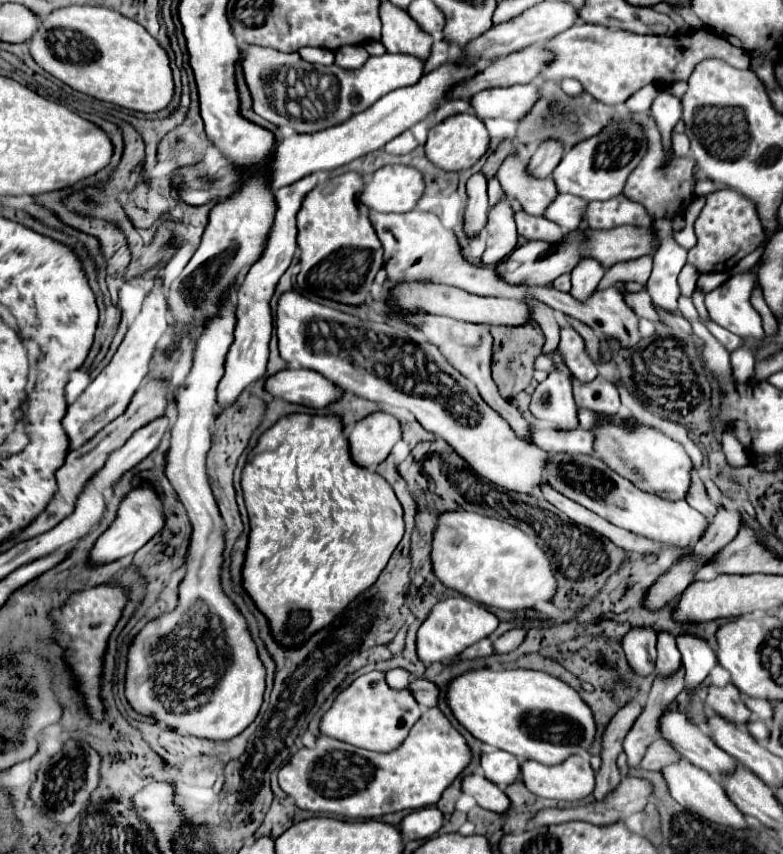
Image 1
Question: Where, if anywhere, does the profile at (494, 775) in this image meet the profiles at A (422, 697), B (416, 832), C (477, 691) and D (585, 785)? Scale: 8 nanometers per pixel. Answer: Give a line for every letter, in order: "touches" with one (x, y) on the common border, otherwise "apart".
A: apart
B: apart
C: touches (515, 756)
D: touches (520, 769)

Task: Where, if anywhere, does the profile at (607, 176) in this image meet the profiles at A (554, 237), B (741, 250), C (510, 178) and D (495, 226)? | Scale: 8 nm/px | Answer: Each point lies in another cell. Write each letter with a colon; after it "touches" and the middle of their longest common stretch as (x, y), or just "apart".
A: apart
B: apart
C: touches (555, 183)
D: apart

